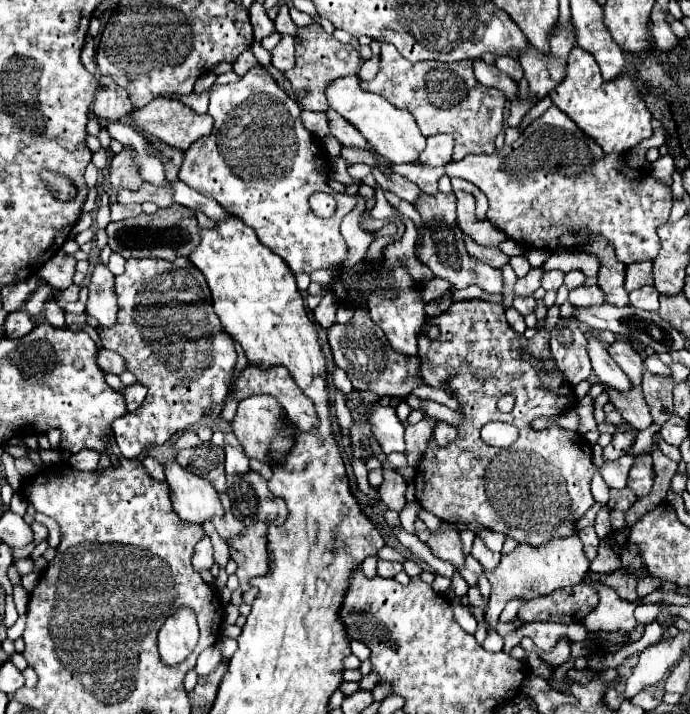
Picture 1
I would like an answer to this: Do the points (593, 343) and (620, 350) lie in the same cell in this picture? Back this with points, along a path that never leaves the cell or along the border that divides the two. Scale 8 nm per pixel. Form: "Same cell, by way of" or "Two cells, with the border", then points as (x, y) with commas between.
Two cells, with the border (607, 345), (610, 356), (615, 360), (616, 364), (619, 364), (623, 373), (634, 386)

